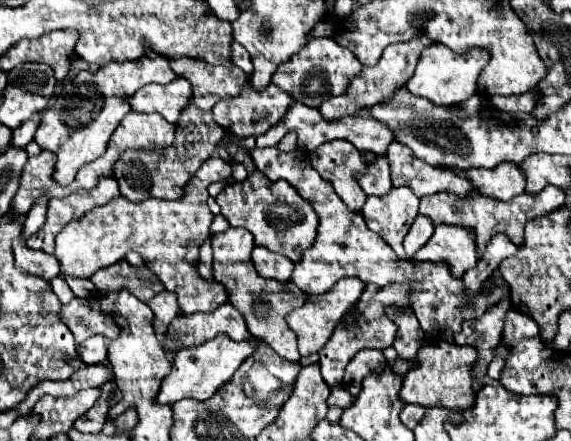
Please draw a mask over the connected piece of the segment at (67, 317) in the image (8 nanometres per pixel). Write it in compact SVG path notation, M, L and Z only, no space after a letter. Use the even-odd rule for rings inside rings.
M98 293L92 297L74 297L68 305L62 305L60 319L72 331L76 345L92 335L104 335L112 341L120 333L116 321L108 317L108 313L102 313Z

